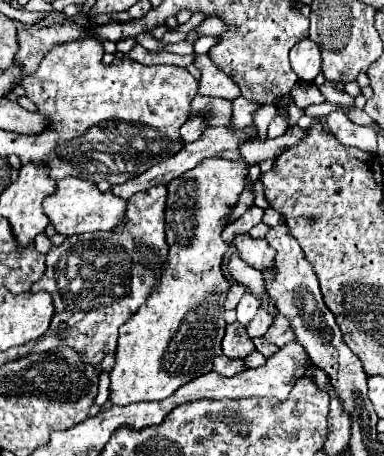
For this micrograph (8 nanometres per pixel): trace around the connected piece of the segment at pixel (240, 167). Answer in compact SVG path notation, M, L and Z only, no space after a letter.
M208 158L196 168L188 170L180 178L168 184L166 202L166 242L170 246L168 262L162 272L160 284L152 290L146 304L120 326L120 338L116 348L116 364L110 372L110 406L126 406L142 400L164 400L174 394L180 386L212 370L212 362L222 354L220 342L224 336L224 298L230 288L222 276L222 258L228 244L220 238L224 218L230 214L244 190L244 178L248 174L248 163Z

